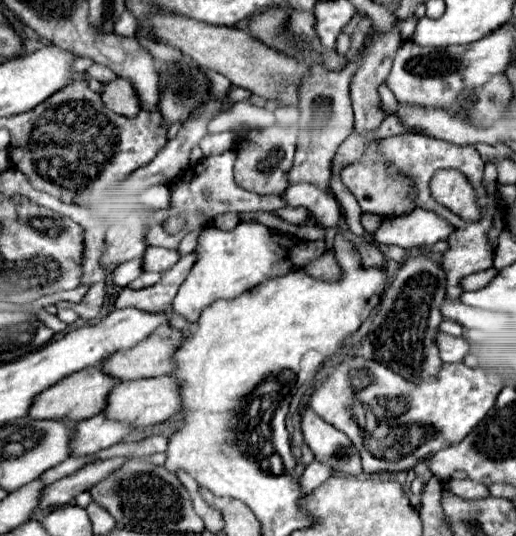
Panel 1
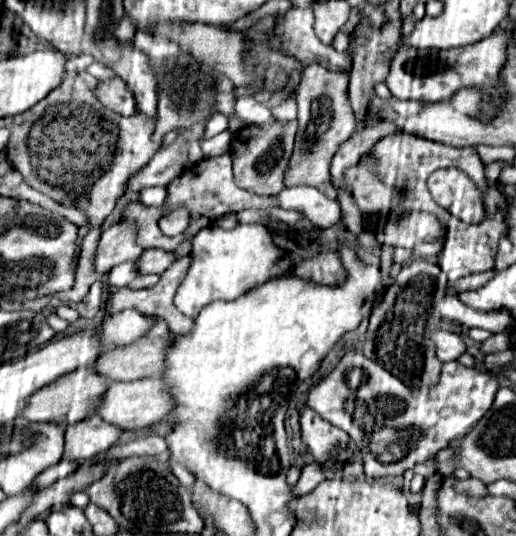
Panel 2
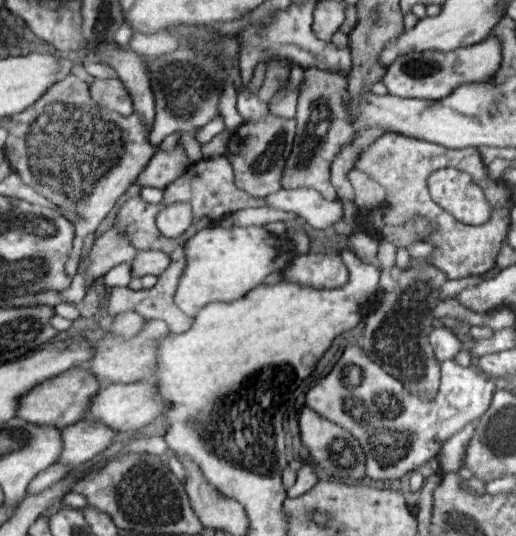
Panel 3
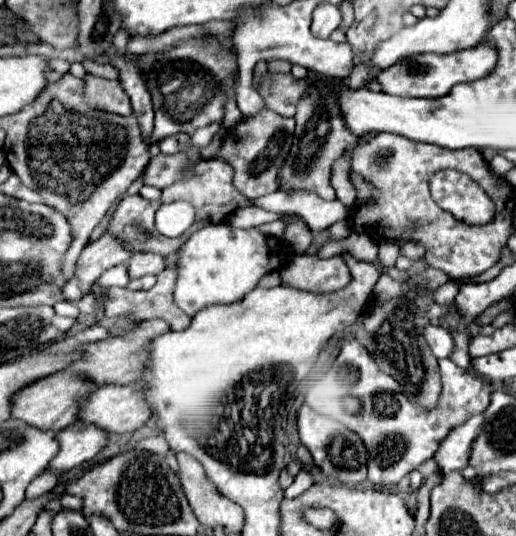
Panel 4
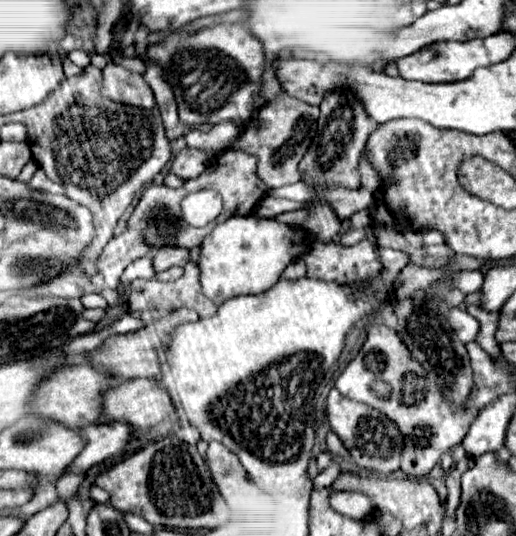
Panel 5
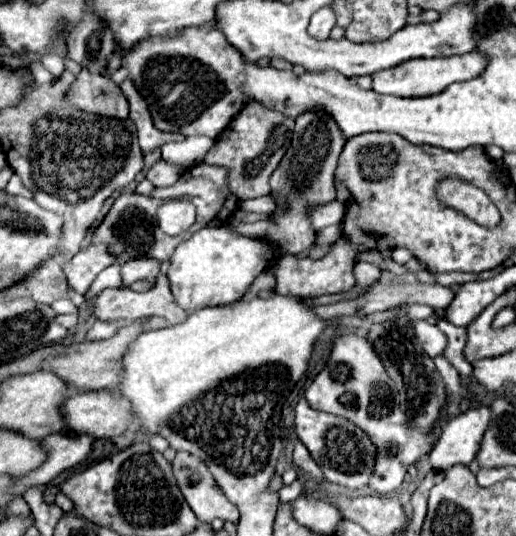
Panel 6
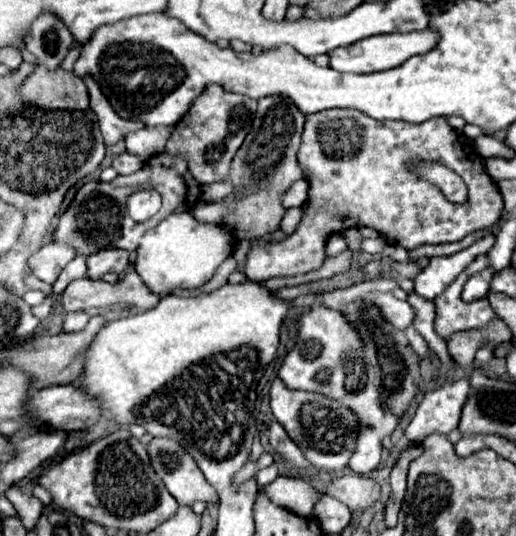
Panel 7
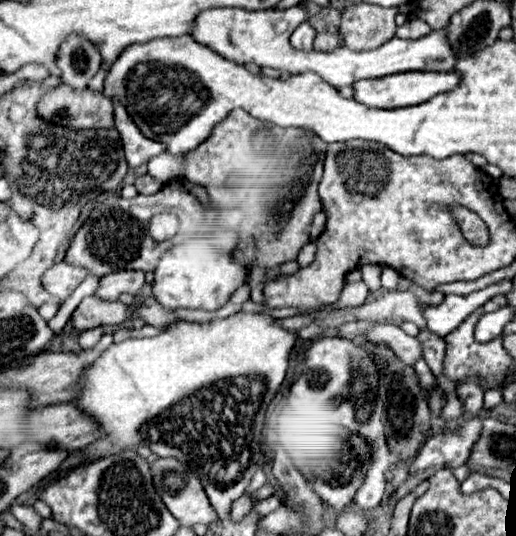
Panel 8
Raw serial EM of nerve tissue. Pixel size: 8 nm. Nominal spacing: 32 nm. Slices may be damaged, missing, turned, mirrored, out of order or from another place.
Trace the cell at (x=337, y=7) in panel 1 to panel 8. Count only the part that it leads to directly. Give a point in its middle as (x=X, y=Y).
(x=303, y=38)

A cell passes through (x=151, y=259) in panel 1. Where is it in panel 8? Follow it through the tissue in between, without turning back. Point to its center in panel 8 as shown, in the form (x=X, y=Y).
(x=112, y=286)

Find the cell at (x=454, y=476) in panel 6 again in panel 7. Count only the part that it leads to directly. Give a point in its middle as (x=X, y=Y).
(x=464, y=520)

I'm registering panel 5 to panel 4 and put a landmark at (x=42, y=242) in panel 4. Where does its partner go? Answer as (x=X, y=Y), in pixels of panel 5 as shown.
(x=69, y=235)

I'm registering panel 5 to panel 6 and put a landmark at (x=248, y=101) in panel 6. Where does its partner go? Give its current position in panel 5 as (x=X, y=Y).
(x=272, y=90)

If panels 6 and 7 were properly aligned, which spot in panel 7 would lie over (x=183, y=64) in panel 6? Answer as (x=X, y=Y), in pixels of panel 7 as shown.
(x=142, y=51)

